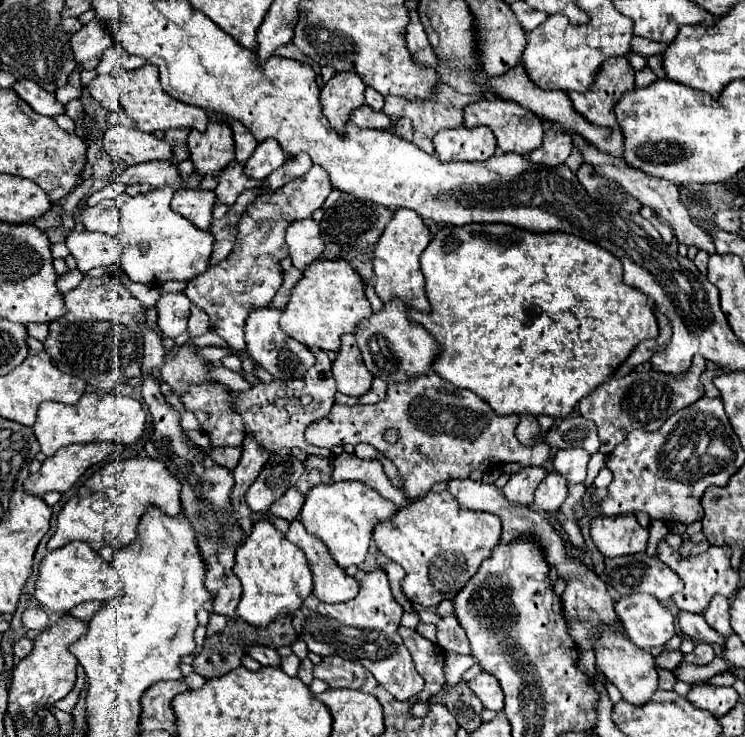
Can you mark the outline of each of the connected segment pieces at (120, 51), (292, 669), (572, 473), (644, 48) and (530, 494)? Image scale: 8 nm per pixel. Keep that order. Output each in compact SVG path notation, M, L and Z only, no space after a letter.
M112 44L112 46L104 52L104 56L102 56L102 60L100 60L96 72L98 72L98 74L110 74L110 72L112 72L114 68L118 68L118 66L120 66L120 68L126 68L126 70L136 70L136 68L140 68L140 66L144 66L144 64L146 64L144 58L128 54L122 44Z
M288 656L288 658L282 658L282 670L288 674L288 676L296 676L298 672L298 666L300 666L300 658L298 656Z
M568 448L568 450L556 452L554 468L568 482L584 482L588 460L590 460L590 454L584 452L582 448Z
M636 36L636 40L632 44L634 44L636 52L642 54L642 56L662 54L668 48L668 44L664 44L664 42L650 42L650 40L644 40L644 38L638 38L638 36Z
M532 466L532 468L522 468L520 472L512 474L510 482L502 488L504 496L510 502L518 502L528 506L534 500L534 488L540 484L540 480L546 476L546 468L542 466Z

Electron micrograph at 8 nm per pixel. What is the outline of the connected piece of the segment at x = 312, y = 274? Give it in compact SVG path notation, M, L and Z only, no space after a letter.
M316 260L308 270L304 270L304 278L292 290L290 302L282 310L280 326L288 336L296 338L310 350L320 348L338 352L340 336L356 332L358 324L372 316L364 288L360 274L346 260Z

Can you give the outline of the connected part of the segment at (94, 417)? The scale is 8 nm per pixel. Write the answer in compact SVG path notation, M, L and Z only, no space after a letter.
M96 392L84 394L78 404L64 406L60 402L42 402L38 408L38 420L34 424L36 440L46 456L54 456L62 446L86 444L86 442L122 442L134 444L146 426L144 406L130 396L104 394L98 398Z

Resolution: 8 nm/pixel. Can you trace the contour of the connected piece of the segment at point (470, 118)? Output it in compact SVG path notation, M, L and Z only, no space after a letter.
M500 98L480 100L476 104L470 104L470 108L466 108L466 112L464 112L464 126L466 128L476 128L476 126L492 128L492 132L498 140L498 148L502 148L504 152L516 152L520 156L526 156L532 150L540 148L542 134L544 134L542 120L534 112L530 112L528 108L524 108L516 102L508 102L508 100L500 100Z

